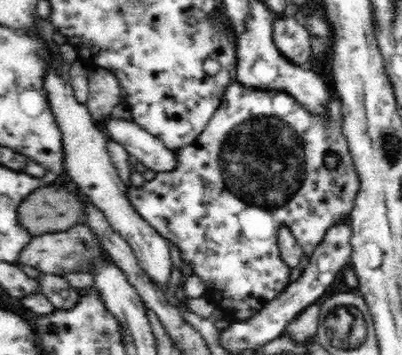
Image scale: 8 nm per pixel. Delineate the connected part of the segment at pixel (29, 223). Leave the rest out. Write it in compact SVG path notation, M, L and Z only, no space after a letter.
M44 185L33 189L17 207L19 215L19 224L24 230L32 235L41 233L51 233L53 231L64 231L71 228L71 225L84 224L85 215L82 211L82 202L77 195L68 190L64 185Z

